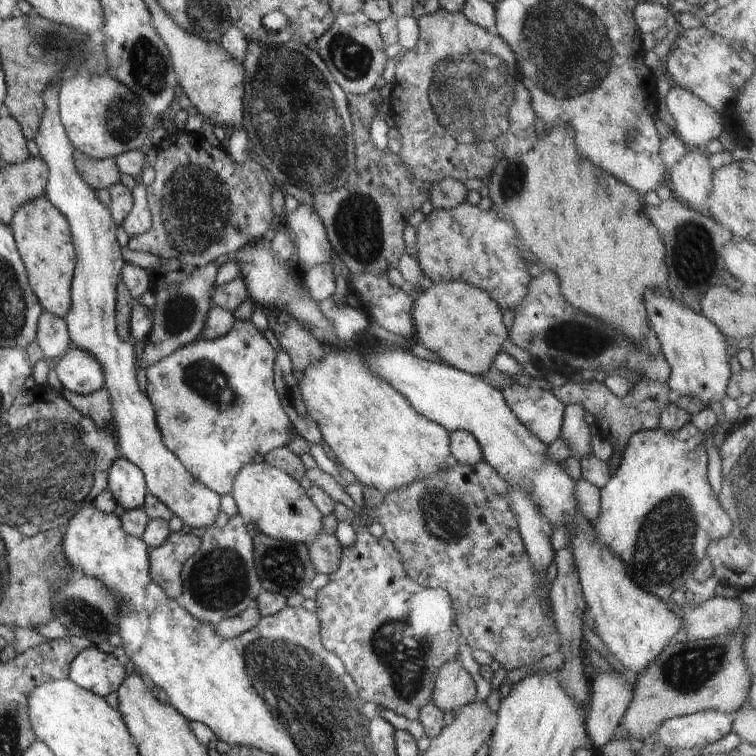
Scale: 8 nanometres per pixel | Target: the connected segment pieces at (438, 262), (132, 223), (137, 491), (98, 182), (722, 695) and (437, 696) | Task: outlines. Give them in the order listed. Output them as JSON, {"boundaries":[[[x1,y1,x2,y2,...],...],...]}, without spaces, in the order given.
{"boundaries":[[[467,201,451,210,434,209,416,228,418,243,418,264,421,273,432,279,434,283,441,281,458,281,462,279,490,293,495,302,504,312,509,307,513,310,525,296,531,277,526,269,526,263,518,254,516,232,512,232,512,224,502,220,496,212,485,212,479,206,471,206]],[[138,179,135,188,131,191,133,206,121,227,128,237,134,237,147,232,152,225,151,213,147,204,145,187]],[[118,456,109,469,107,482,114,501,125,511,145,506,148,492,144,474,132,462]],[[75,150,73,162,78,175,94,192,99,189,110,189,120,181,120,172,115,158,94,159]],[[745,630,719,635,710,639,698,641,688,638,686,642,671,642,667,648,654,660,654,663,638,675,638,683,633,692,633,701,625,710,625,716,618,730,619,736,630,741,644,742,656,735,663,721,675,717,709,712,717,709,722,715,734,716,749,698,752,676,745,661]],[[461,658,447,661,436,674,432,703,444,713,460,711,477,698,477,686,462,666]]]}

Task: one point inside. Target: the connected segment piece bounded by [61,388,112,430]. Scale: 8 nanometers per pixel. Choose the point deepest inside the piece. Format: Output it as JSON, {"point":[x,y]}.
{"point":[95,406]}

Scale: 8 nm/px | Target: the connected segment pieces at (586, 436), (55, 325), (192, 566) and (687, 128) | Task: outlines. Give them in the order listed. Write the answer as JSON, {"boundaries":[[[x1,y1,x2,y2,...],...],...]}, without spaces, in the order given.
{"boundaries":[[[566,405,560,434,571,454,580,460,592,454,592,436,583,418,585,413,579,405]],[[43,312,37,325,38,345,44,353,44,358,52,364,62,359,62,356,72,348,67,325,62,319,50,312]],[[232,516,222,528,206,528,201,544,183,565,179,604,201,621,218,625,224,618,242,613,262,591,255,568,253,541,243,518]],[[673,84,665,99,668,113,674,119,674,126,676,127,674,134,681,139,687,151,705,149,710,140,718,139,719,135,725,130,723,127,724,117,716,113,698,96,692,95,692,92]]]}

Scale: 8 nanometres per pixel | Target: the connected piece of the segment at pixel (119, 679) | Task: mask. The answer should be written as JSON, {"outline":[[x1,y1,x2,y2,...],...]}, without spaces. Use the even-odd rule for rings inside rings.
{"outline":[[97,646,80,652,69,669,69,678,77,686,100,697,117,692,126,676,121,660,112,653,100,652]]}

